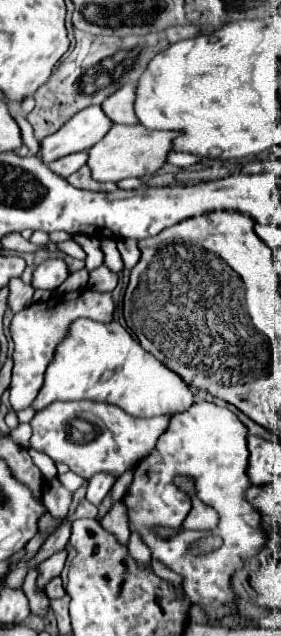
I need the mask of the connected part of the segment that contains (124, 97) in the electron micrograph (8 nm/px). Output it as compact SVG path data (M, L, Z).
M133 84L121 86L115 94L103 100L101 108L113 124L137 124L137 116L133 116Z

